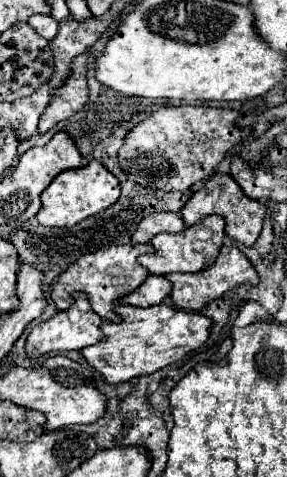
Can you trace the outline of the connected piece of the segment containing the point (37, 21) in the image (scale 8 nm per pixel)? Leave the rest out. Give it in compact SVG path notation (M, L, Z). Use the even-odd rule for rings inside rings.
M32 16L30 20L28 20L28 24L40 34L40 36L44 36L46 40L52 40L54 36L56 36L56 32L58 32L58 22L52 18L52 16Z

